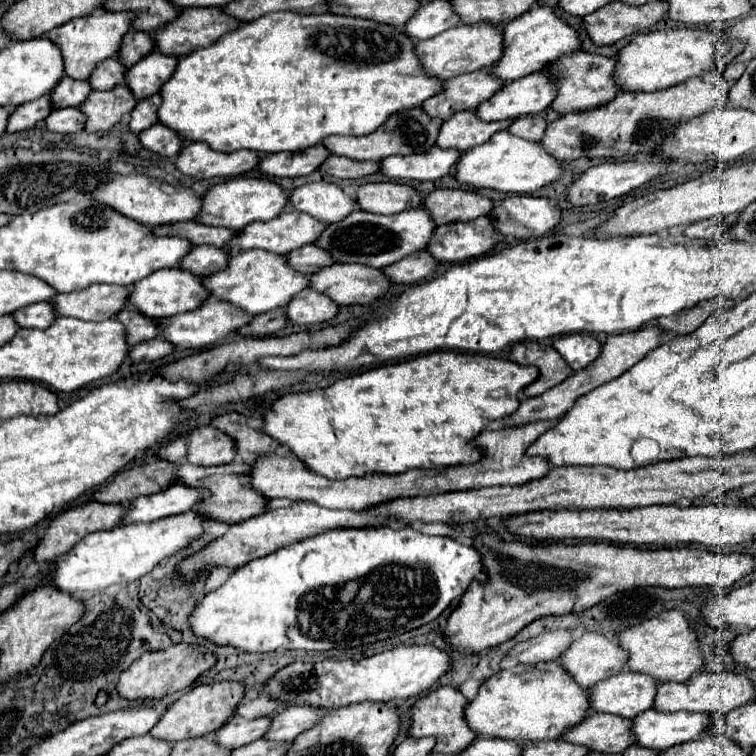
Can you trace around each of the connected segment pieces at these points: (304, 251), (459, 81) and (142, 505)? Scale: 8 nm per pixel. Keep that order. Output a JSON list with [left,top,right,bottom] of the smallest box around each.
[[287,245,333,275],[421,67,503,121],[125,483,211,523]]

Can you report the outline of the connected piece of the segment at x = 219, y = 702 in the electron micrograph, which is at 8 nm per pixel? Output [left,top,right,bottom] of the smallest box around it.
[149,681,243,743]

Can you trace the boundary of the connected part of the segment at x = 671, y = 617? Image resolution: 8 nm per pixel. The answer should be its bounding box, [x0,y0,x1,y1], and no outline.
[617,611,703,681]

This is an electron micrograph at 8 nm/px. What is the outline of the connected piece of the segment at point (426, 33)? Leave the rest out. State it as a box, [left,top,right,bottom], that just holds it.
[403,1,461,41]

